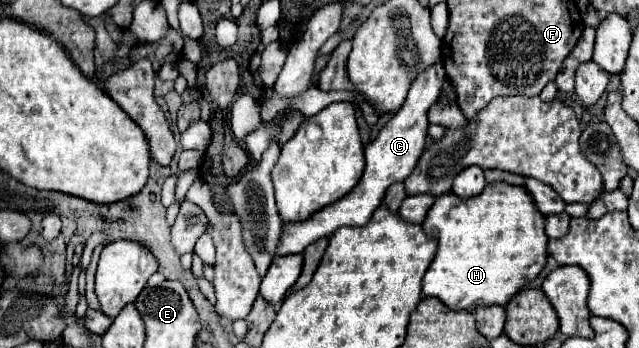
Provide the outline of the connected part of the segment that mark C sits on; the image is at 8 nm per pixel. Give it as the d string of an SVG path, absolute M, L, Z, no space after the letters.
M438 60L432 68L418 74L418 78L414 80L414 86L410 88L410 94L408 94L404 106L378 132L376 140L372 140L364 148L366 168L364 168L364 174L362 174L360 182L344 198L340 198L338 202L322 208L310 220L302 222L302 224L292 224L292 226L282 228L280 244L278 244L278 254L280 256L300 254L308 244L312 244L314 240L318 240L322 236L332 236L332 232L336 232L340 226L364 226L370 220L372 212L380 206L386 188L390 184L404 182L412 174L412 170L416 168L418 158L422 156L422 152L426 148L428 126L430 126L428 110L432 108L432 104L436 104L436 100L442 92L444 80L446 80L446 72L444 72L444 66L442 66L442 60Z

